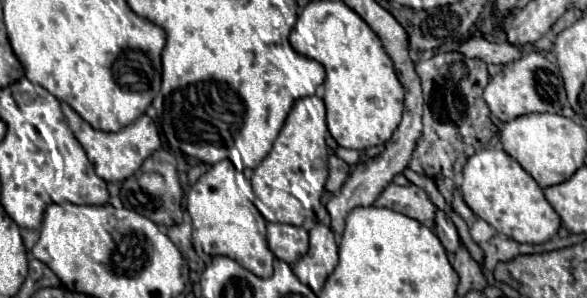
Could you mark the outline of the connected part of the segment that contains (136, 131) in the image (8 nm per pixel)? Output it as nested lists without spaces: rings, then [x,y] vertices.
[[[62,103],[62,113],[66,115],[66,121],[72,129],[72,133],[76,135],[76,139],[80,141],[80,145],[84,147],[88,159],[92,161],[96,173],[106,181],[124,181],[128,177],[132,177],[136,173],[136,169],[140,169],[140,165],[144,163],[144,159],[148,155],[152,155],[154,151],[161,148],[160,135],[158,129],[154,125],[154,121],[148,115],[140,115],[134,123],[126,125],[122,131],[118,133],[104,133],[104,131],[96,131],[92,129],[84,119],[80,119],[80,115],[66,103]]]

